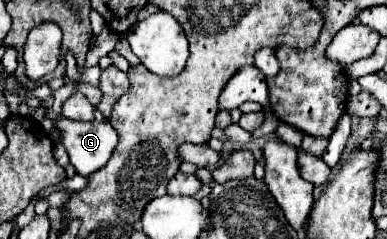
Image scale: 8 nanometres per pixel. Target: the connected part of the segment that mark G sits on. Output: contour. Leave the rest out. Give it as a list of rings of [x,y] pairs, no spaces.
[[[60,118],[56,126],[60,128],[60,142],[80,176],[90,176],[100,170],[118,144],[118,134],[106,120],[74,122]]]

